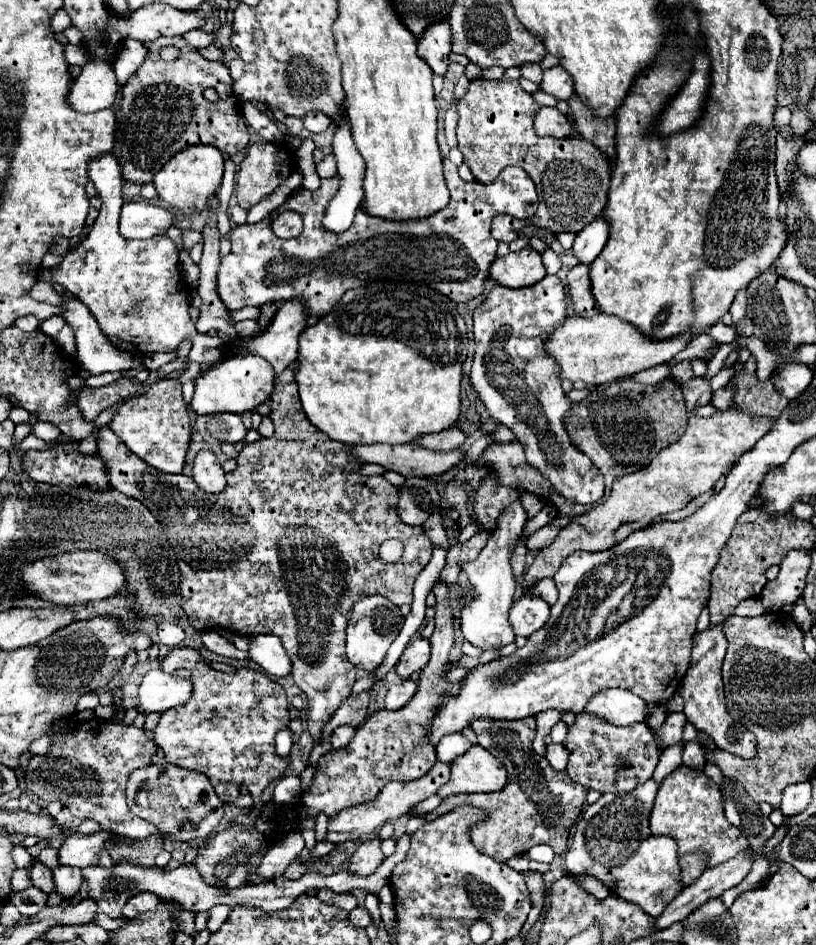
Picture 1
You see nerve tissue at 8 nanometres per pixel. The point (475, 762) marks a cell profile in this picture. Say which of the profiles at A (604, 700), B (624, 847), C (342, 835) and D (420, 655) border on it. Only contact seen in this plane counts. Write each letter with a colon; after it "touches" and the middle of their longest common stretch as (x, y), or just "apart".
A: apart
B: apart
C: touches (448, 778)
D: apart

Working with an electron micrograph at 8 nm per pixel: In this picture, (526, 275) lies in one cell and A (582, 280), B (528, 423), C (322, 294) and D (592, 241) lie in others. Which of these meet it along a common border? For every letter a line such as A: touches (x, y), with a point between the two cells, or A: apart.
A: apart
B: touches (522, 287)
C: touches (491, 264)
D: apart

